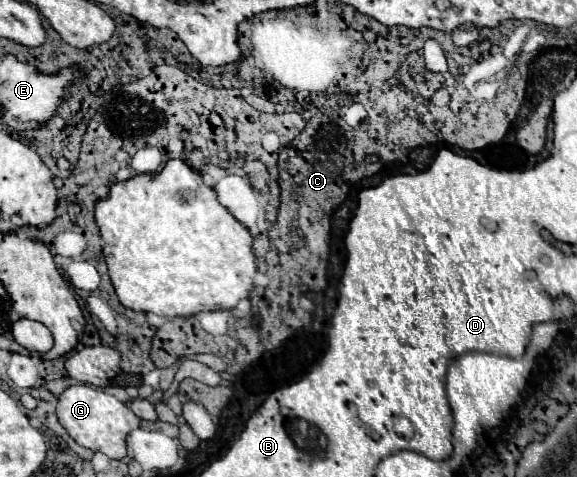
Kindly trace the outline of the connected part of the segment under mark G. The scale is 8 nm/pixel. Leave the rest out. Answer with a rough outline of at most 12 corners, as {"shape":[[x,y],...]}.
{"shape":[[69,386],[57,418],[83,448],[113,460],[141,420],[99,388]]}

